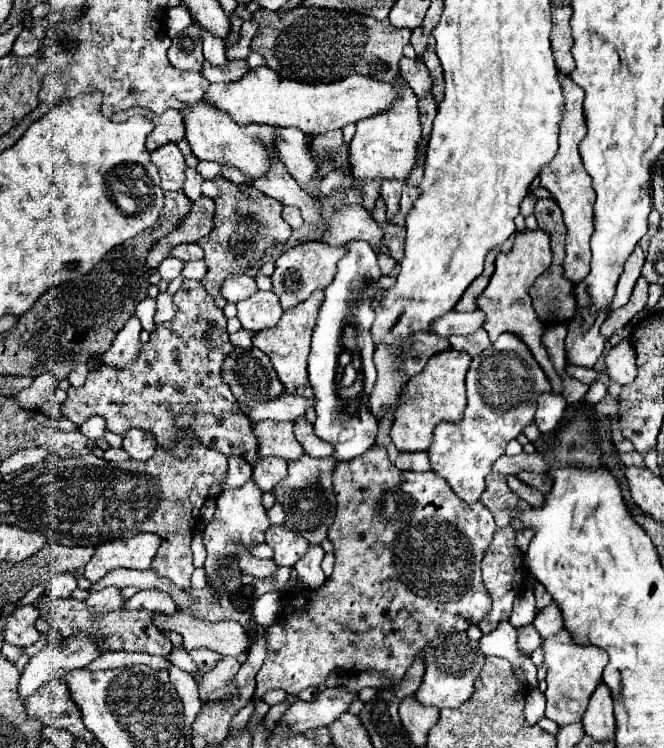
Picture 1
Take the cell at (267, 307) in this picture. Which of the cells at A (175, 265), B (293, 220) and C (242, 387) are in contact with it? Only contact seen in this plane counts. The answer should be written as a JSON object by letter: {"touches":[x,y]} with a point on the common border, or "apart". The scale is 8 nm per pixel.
{"A":"apart","B":"apart","C":"apart"}

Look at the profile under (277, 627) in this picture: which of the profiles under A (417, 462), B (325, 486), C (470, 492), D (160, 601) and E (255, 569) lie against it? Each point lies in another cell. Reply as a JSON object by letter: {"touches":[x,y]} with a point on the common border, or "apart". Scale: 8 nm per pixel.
{"A":{"touches":[410,470]},"B":{"touches":[335,500]},"C":{"touches":[454,490]},"D":"apart","E":"apart"}

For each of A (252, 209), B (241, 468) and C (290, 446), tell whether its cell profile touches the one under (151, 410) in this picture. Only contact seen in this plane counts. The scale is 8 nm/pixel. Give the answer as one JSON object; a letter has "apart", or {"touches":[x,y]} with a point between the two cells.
{"A":{"touches":[206,290]},"B":{"touches":[241,456]},"C":{"touches":[256,440]}}

